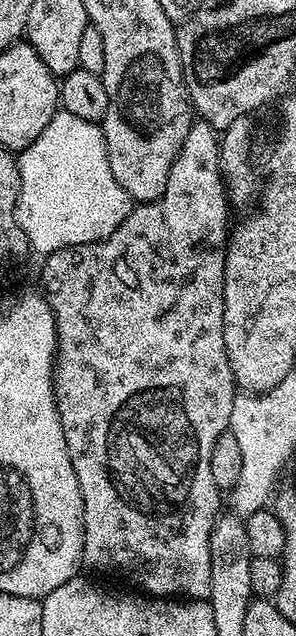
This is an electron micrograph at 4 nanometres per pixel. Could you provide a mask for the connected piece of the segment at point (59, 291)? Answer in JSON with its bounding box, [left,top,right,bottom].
[41,120,239,599]

